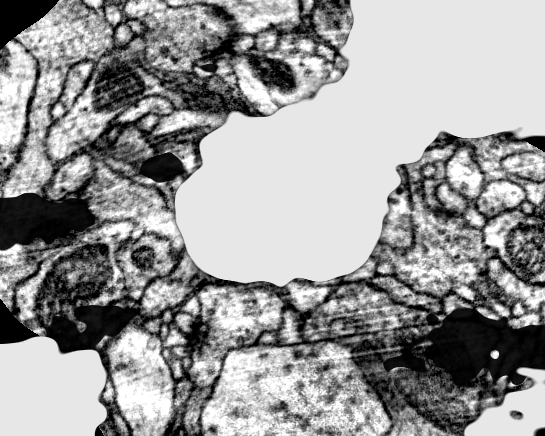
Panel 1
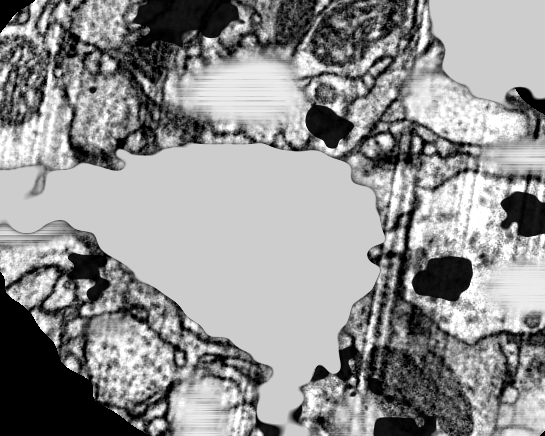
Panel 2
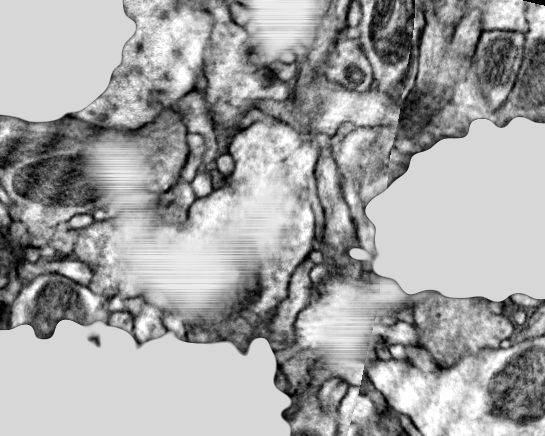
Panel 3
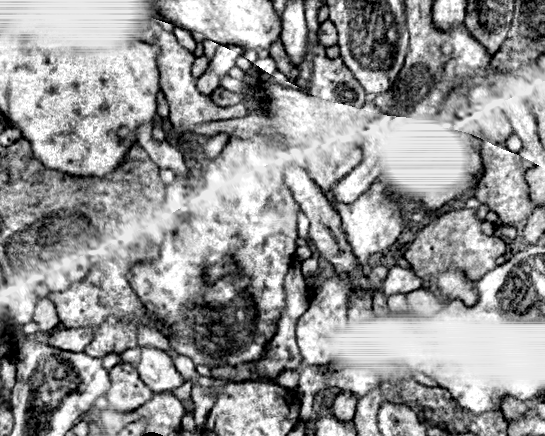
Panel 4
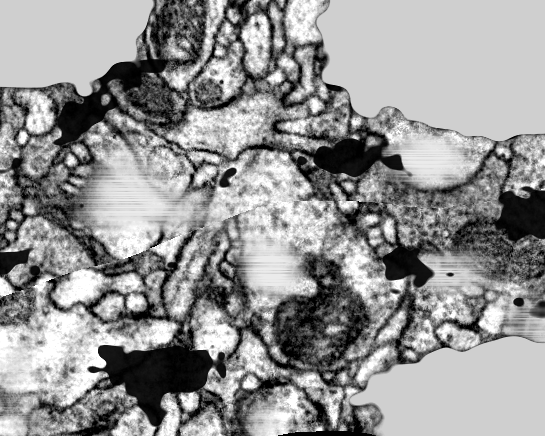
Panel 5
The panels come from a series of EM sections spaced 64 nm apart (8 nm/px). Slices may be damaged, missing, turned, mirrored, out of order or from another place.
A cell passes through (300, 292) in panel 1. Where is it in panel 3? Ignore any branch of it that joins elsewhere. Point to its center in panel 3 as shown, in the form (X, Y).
(196, 144)

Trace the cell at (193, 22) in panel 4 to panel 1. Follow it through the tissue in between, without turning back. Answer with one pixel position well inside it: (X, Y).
(145, 392)

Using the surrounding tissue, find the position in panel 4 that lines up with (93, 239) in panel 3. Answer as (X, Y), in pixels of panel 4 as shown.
(75, 302)

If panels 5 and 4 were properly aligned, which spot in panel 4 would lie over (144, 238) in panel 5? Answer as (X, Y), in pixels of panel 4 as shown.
(357, 230)

